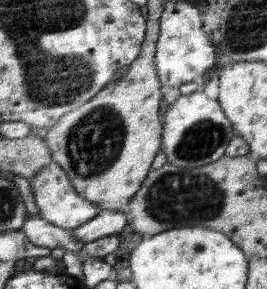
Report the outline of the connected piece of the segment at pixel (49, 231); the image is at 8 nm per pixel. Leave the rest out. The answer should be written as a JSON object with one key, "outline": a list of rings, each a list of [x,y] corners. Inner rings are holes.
{"outline":[[[28,214],[26,223],[22,225],[21,230],[26,237],[37,246],[49,247],[53,250],[55,247],[63,247],[66,252],[81,252],[84,243],[73,237],[71,230],[62,229],[41,218],[32,217]]]}

